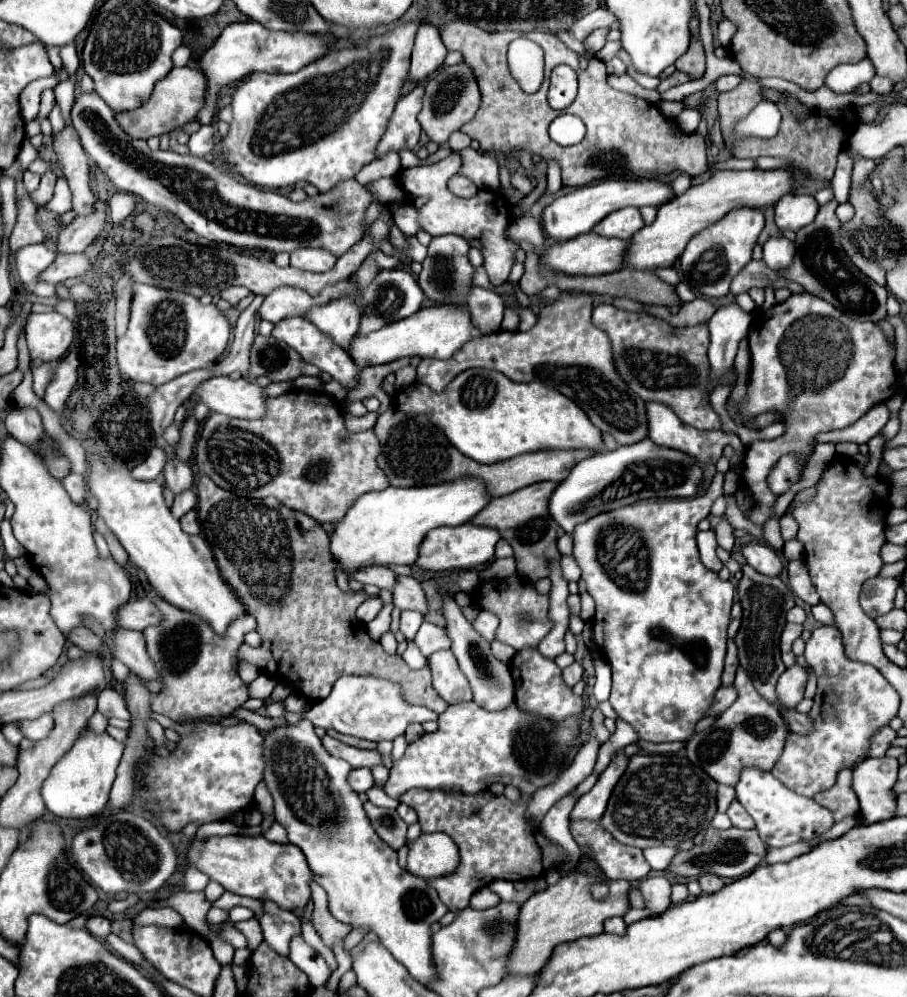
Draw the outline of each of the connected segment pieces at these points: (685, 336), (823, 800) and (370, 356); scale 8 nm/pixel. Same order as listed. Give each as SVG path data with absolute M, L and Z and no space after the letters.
M610 303L594 307L592 321L608 333L618 373L644 401L664 403L680 417L680 421L696 429L722 429L722 419L712 409L708 393L710 363L706 357L706 323L694 327L672 327L654 315L630 313L616 309Z
M844 769L838 775L836 785L830 791L818 793L818 797L814 801L820 803L822 807L830 809L836 821L846 819L848 815L856 815L860 811L860 803L858 803L854 789L852 789L852 771Z
M422 307L412 317L394 321L390 325L384 325L378 331L372 331L368 335L356 335L350 341L350 347L346 349L350 353L350 359L358 369L374 367L374 365L386 365L402 357L430 357L430 359L448 359L454 351L458 351L466 341L478 337L480 331L472 325L468 309L446 309L444 307Z

